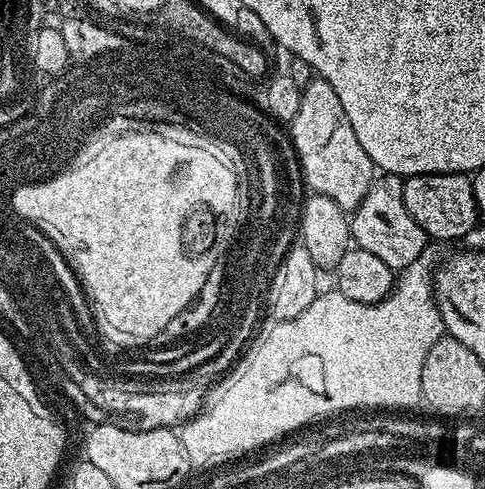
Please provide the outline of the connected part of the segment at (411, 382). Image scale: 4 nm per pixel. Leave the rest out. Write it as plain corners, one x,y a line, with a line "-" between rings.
429,251
422,253
419,259
415,259
415,263
411,263
405,269
400,270
396,274
393,290
379,303
374,305
355,303
355,299
347,299
339,292
330,291
330,293
325,293
325,291
321,291
318,292
316,299
311,303
311,307
307,307
307,311
303,311
303,315
295,315
295,319
287,319
286,321
270,320
269,325
263,326
258,331
257,338
249,345
249,350
246,353
244,350
238,356
233,368
213,386
211,392
206,396
200,413
196,413
184,425
180,426
181,442
189,445
189,457
193,457
198,463
210,461
211,459
228,458
229,456
241,459
245,457
244,453
249,453
252,449
262,448
261,450
264,450
266,447
280,442
282,440
280,437
284,433
294,432
293,434
296,434
322,419
329,419
334,415
344,414
346,411
409,411
413,404
418,404
421,401
423,359
427,359
427,351
431,351
431,347
445,333
445,324
439,315
439,307
433,297
431,288
435,272
435,260
433,261
431,253

